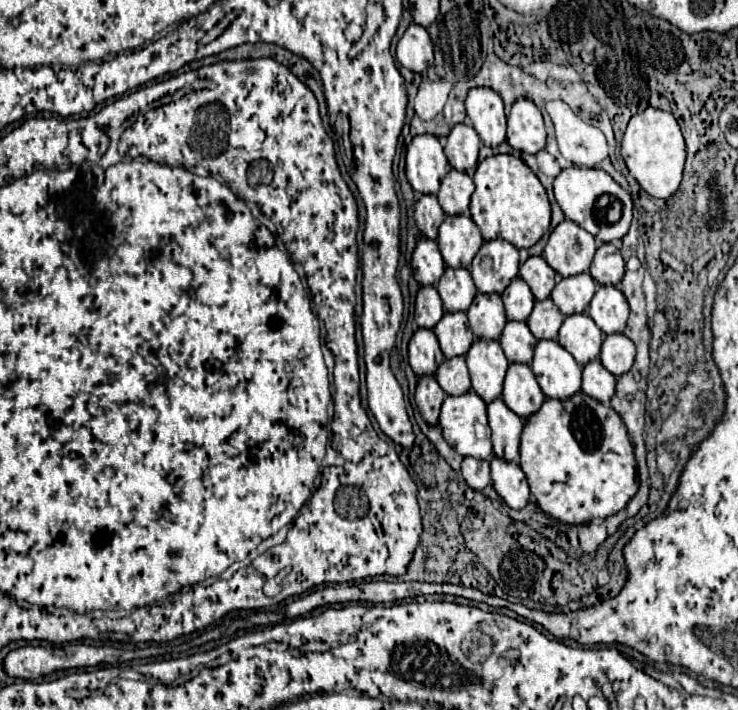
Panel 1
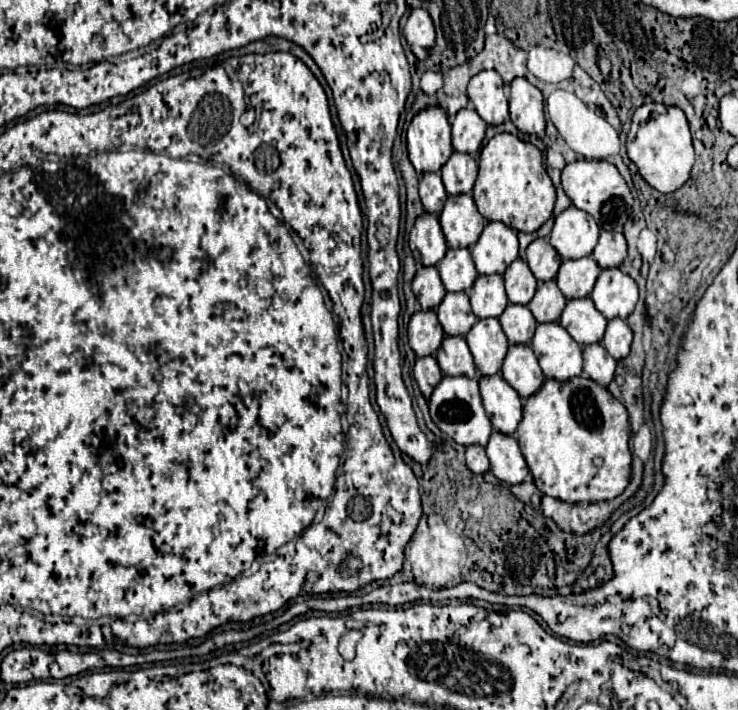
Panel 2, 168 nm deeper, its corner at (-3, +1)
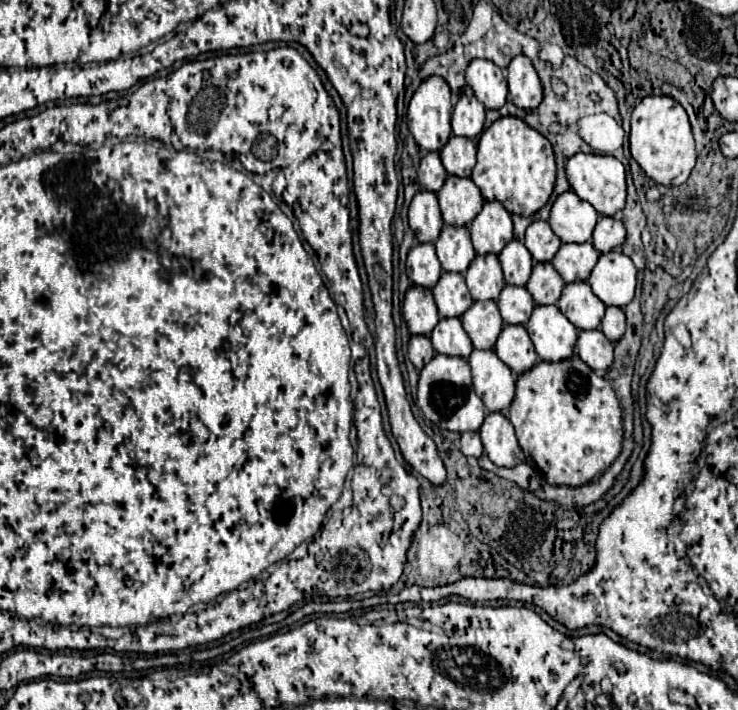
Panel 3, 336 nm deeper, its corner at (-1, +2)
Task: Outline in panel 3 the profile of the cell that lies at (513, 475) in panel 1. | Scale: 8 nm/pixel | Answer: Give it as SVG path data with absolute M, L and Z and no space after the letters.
M499 411L487 413L483 425L479 427L479 435L483 441L485 453L495 465L501 465L501 467L517 465L521 447L517 443L511 421L503 413Z

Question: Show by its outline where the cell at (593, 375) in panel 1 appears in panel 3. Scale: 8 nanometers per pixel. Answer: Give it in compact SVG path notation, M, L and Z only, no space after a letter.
M601 329L581 331L577 337L575 353L593 369L607 371L613 363L613 343L605 337Z

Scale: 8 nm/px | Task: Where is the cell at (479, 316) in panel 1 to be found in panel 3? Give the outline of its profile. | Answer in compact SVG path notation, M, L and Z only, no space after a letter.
M493 253L475 255L469 269L465 271L465 279L475 301L485 301L485 299L495 301L505 285L501 263Z

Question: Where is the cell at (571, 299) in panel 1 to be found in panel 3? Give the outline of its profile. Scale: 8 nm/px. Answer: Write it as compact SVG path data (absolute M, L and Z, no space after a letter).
M563 243L555 257L551 259L551 265L559 271L565 283L573 281L585 281L595 267L599 259L599 251L593 247L593 243Z

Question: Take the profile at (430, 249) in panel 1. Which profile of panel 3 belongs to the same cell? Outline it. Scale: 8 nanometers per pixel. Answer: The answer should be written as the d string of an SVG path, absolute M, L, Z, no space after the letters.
M421 189L409 205L409 227L417 241L435 241L443 229L443 219L433 191Z

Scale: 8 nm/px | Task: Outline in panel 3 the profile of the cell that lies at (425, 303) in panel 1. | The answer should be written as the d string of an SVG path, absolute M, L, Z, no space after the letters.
M417 243L407 255L407 277L421 287L433 287L441 277L441 263L433 243Z

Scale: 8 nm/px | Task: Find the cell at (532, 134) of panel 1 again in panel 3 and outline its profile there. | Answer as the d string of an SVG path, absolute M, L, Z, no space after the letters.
M517 55L509 63L509 97L521 109L535 109L543 99L537 71L527 55Z

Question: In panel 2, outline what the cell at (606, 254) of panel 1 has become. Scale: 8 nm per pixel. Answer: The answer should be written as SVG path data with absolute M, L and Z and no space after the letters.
M601 232L591 258L599 264L601 270L619 268L621 262L627 258L627 244L623 232Z

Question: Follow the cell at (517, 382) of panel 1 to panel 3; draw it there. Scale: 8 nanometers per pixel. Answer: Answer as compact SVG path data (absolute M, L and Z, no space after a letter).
M503 325L495 343L495 353L517 375L521 375L525 369L531 369L539 361L529 333L523 325Z

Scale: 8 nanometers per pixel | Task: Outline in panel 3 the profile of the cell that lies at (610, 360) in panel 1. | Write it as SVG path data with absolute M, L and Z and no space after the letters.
M607 307L605 317L601 321L601 331L609 337L609 341L619 341L625 333L625 313L621 307Z

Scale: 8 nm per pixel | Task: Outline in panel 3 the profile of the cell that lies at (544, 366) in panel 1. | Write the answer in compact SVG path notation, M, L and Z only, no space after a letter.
M537 305L525 323L525 329L543 361L561 361L575 355L577 327L557 305Z

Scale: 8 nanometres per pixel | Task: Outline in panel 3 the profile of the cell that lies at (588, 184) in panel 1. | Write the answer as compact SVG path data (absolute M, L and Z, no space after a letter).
M577 153L573 155L567 165L567 177L571 183L571 189L583 199L589 201L597 213L601 215L615 215L625 207L627 187L625 187L625 167L619 159L611 155L595 155L595 153Z

